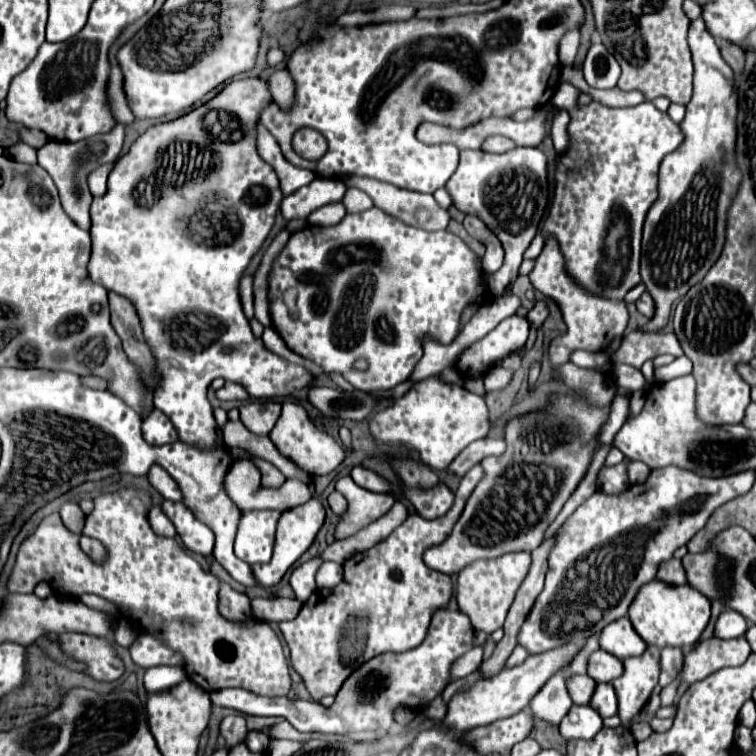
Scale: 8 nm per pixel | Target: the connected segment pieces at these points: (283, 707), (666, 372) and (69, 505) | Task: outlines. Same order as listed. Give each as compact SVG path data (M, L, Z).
M435 610L425 642L407 652L385 652L363 662L341 686L331 708L309 700L290 700L288 697L259 696L241 688L225 688L211 692L215 706L233 708L251 716L287 718L299 732L349 734L353 730L389 730L395 724L397 710L419 710L435 700L451 680L453 662L471 650L475 630L461 610Z
M679 356L669 366L655 370L655 380L667 382L671 378L679 378L679 376L687 376L687 374L691 374L691 360L687 356Z
M65 502L65 504L61 506L59 514L61 514L61 520L63 520L63 524L65 524L65 526L67 526L71 532L75 532L75 534L81 534L81 530L83 530L83 520L85 520L85 514L81 512L81 508L79 508L77 504L73 504L73 502Z

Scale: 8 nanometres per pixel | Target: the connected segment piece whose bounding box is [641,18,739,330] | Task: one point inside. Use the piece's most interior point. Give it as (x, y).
(683, 236)

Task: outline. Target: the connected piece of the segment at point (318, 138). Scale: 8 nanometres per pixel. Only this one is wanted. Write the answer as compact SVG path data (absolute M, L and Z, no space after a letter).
M312 128L298 130L292 140L294 150L303 158L318 160L327 150L324 136Z

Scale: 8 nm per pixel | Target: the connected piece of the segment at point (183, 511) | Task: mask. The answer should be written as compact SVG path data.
M165 500L161 508L169 520L175 524L177 534L181 536L181 540L189 550L199 554L209 554L213 550L213 542L215 542L213 530L209 530L209 526L196 518L183 503Z

